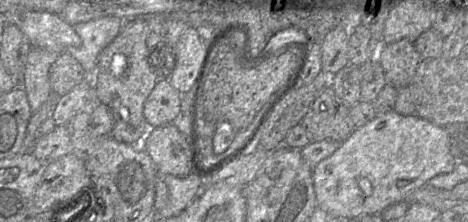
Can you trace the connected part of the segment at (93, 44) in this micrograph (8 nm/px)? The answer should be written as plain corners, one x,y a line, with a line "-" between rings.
107,16
73,25
81,38
80,47
68,47
65,52
72,55
83,67
86,74
93,73
99,53
119,34
124,20

